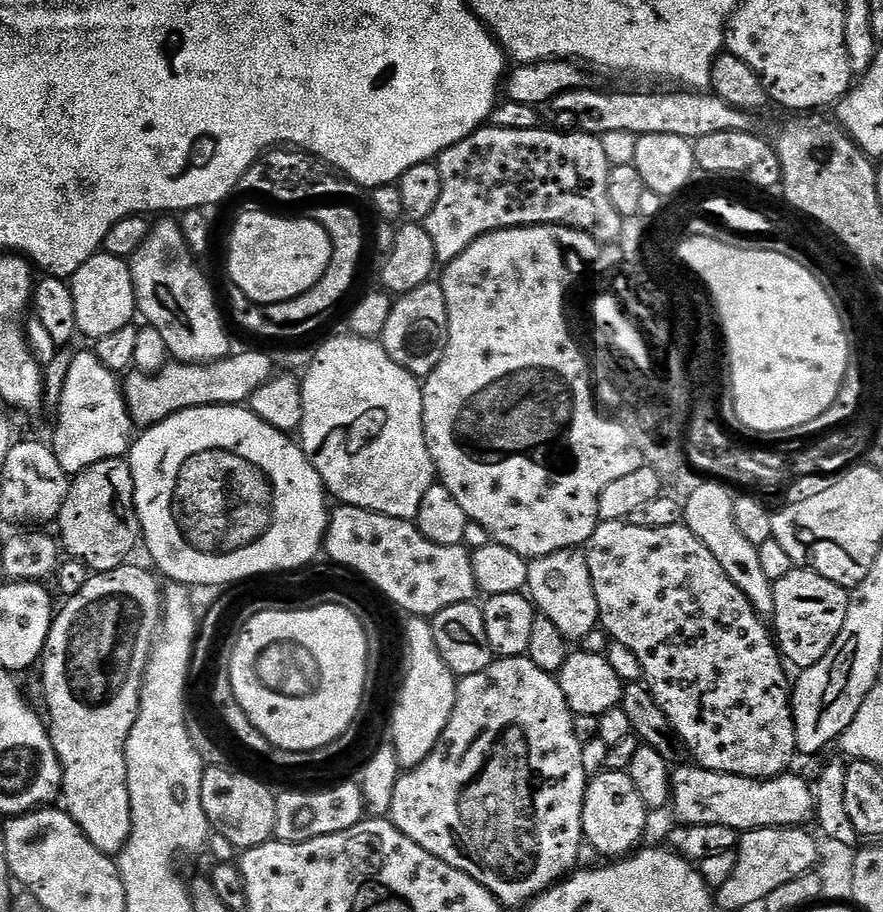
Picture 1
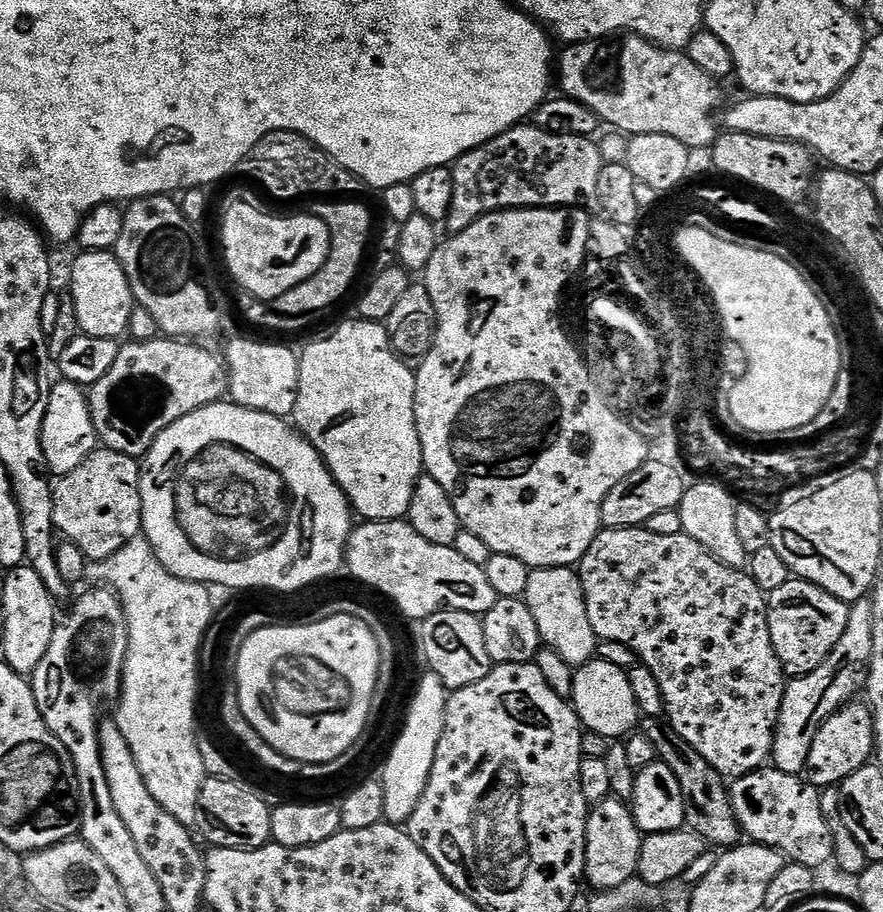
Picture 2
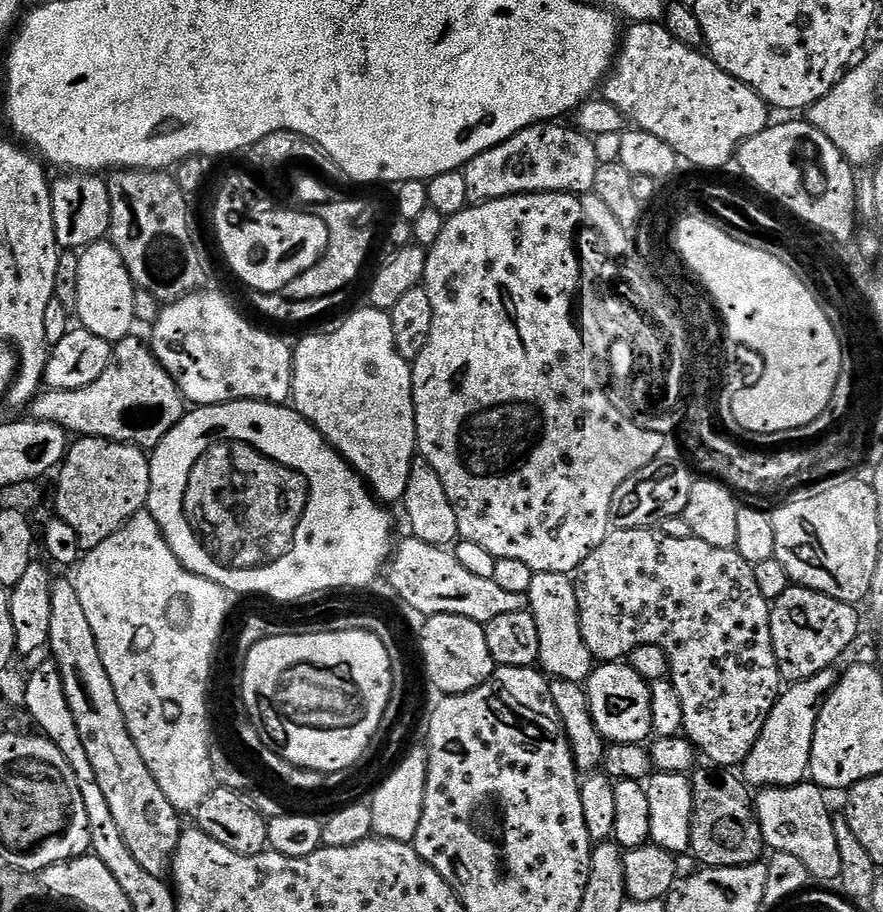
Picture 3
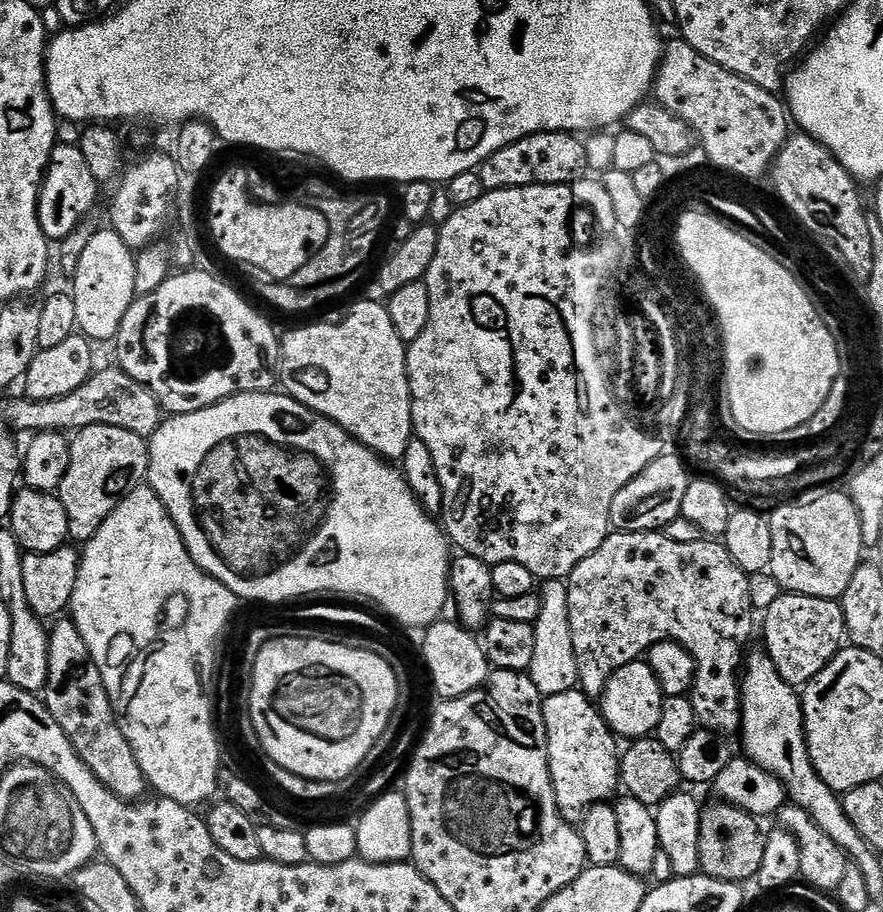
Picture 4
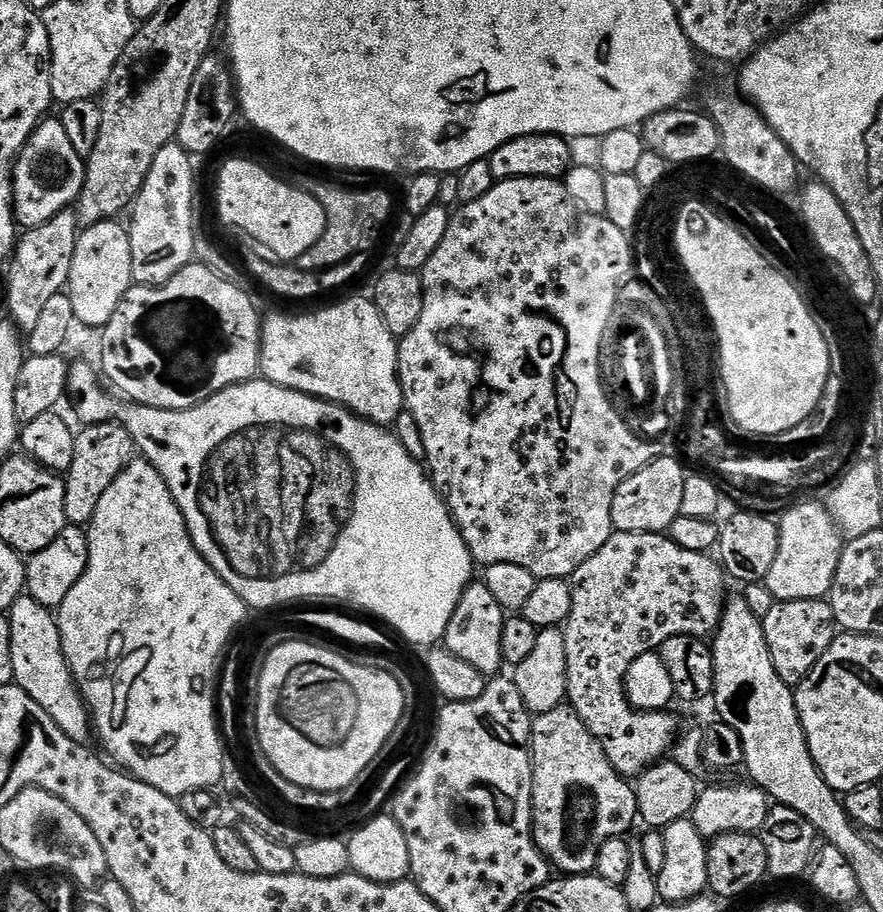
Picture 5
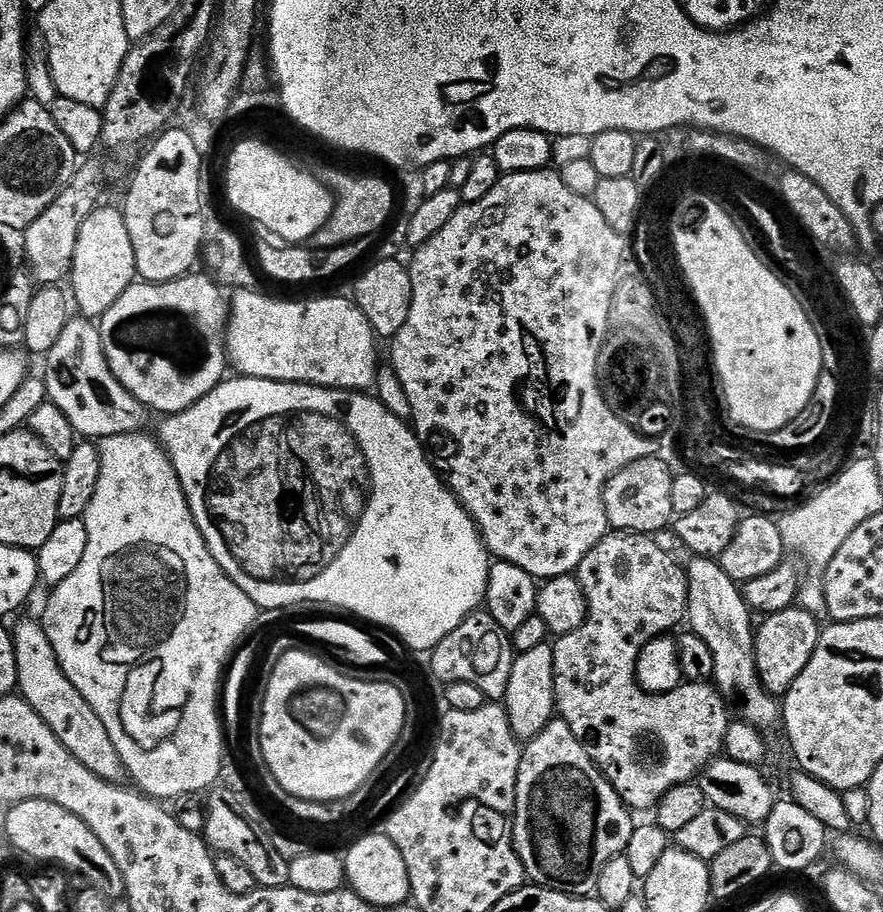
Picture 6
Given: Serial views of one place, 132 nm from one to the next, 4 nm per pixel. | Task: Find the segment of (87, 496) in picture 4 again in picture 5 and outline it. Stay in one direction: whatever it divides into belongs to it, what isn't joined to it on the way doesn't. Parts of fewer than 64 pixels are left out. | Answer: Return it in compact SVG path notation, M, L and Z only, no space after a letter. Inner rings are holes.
M90 424L76 432L74 442L74 463L63 477L66 490L66 518L72 526L87 526L92 521L94 510L98 510L98 501L106 494L110 482L118 478L120 471L134 458L134 445L130 434L122 425Z

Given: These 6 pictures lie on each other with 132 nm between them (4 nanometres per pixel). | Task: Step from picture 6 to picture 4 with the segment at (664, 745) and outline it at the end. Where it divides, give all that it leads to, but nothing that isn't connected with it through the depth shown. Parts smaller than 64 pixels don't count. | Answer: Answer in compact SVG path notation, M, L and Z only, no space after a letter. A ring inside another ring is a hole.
M613 531L566 577L570 602L570 630L574 638L574 658L578 662L581 692L598 698L610 678L622 666L641 659L653 644L673 640L692 655L696 663L696 681L690 693L696 723L701 729L721 734L740 731L740 685L746 649L752 640L752 616L748 573L730 558L716 538L698 542L673 542L659 532Z

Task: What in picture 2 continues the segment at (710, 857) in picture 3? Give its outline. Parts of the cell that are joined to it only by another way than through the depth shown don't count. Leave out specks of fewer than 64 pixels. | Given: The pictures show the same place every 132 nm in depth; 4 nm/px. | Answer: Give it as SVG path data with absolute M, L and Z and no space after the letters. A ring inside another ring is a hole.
M648 718L643 721L642 734L650 738L650 746L654 746L659 763L670 766L674 778L678 778L678 786L682 786L684 799L684 823L692 831L704 839L705 845L716 847L716 850L735 848L741 843L740 823L734 814L732 793L726 778L706 758L702 758L700 748L691 744L678 730L660 718Z

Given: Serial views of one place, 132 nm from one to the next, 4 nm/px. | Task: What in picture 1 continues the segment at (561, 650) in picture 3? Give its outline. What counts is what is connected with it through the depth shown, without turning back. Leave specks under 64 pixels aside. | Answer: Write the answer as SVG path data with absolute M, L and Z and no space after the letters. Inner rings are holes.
M580 548L558 550L549 556L539 556L528 565L527 595L539 615L546 617L570 642L586 638L599 625L598 598L590 578L588 557Z

